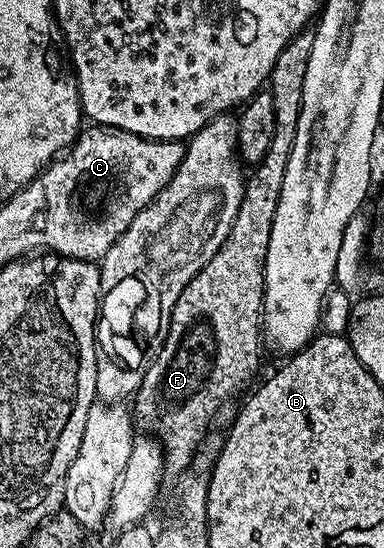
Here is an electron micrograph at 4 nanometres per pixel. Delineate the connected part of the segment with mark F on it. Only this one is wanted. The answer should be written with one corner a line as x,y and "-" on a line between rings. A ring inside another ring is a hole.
315,30
300,31
287,45
283,45
283,53
275,57
275,65
267,80
267,89
275,105
275,133
267,153
261,162
252,168
245,181
243,201
239,205
239,213
235,217
235,225
231,225
231,233
227,233
227,241
203,265
195,277
179,293
179,301
175,301
175,309
171,313
169,332
157,355
144,369
143,381
139,385
135,398
131,403
131,414
136,426
142,432
156,437
165,453
165,470
170,476
181,474
187,465
191,465
191,457
205,442
205,436
214,426
213,418
225,407
249,382
261,363
261,343
263,347
263,308
265,305
265,258
267,245
271,241
271,225
275,221
275,209
279,205
279,193
283,189
283,173
287,173
287,161
291,157
291,149
295,141
295,133
299,125
299,113
303,105
303,77
307,77
307,64
311,61
311,45
315,45

